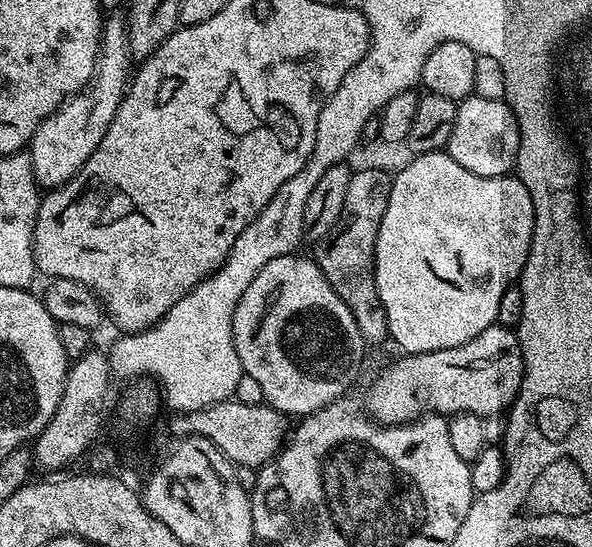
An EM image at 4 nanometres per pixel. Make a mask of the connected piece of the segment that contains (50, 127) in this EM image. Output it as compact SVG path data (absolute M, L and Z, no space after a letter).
M107 18L102 29L102 40L98 46L98 64L94 67L94 78L77 95L70 96L38 126L28 144L28 154L32 157L32 173L36 173L39 188L62 187L84 166L88 157L96 153L100 137L108 133L112 117L126 96L128 72L131 70L130 36L125 22Z

